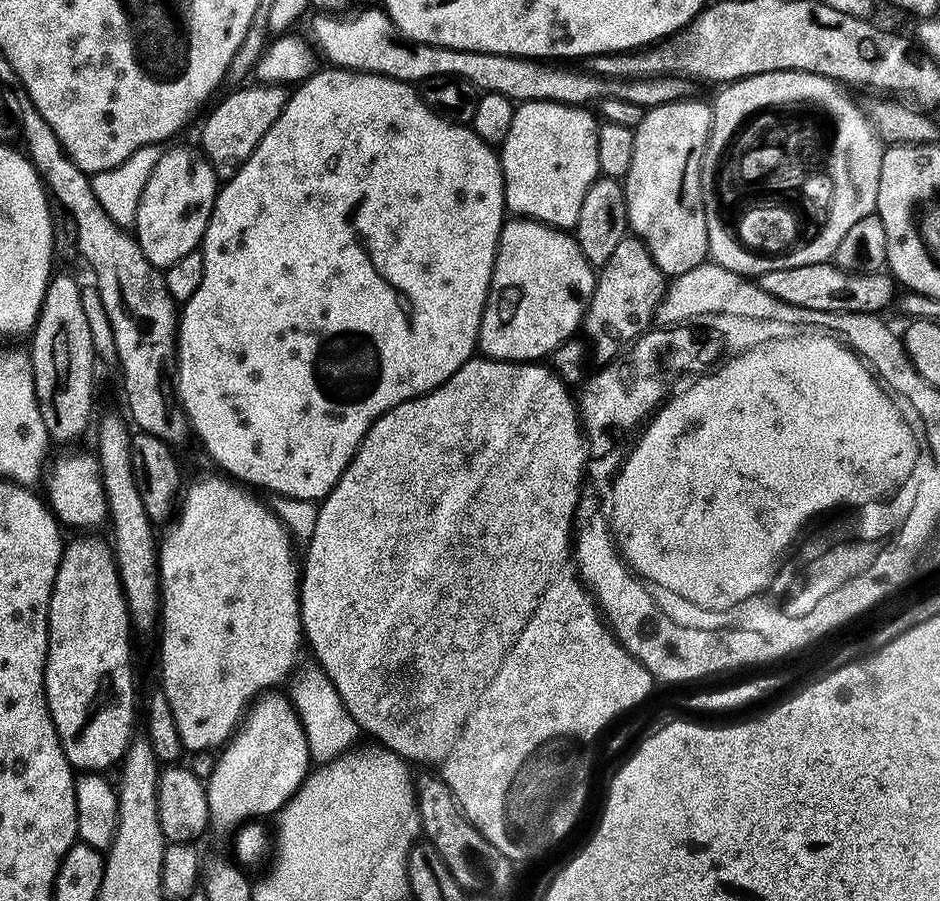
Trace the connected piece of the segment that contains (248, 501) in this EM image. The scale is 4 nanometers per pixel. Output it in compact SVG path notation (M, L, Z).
M215 474L216 476L200 476L192 485L183 489L182 495L178 500L178 507L175 509L174 515L167 521L166 527L168 529L164 532L158 540L158 565L159 565L159 585L160 585L160 610L158 613L158 633L160 632L160 677L158 677L158 683L164 688L166 698L169 700L170 710L173 711L174 722L177 724L177 734L180 735L180 741L183 747L188 752L204 752L207 748L219 749L221 746L228 743L232 733L236 731L238 725L241 722L242 717L245 714L246 709L258 696L263 693L271 693L273 690L279 689L279 684L283 685L285 681L296 672L300 660L300 644L302 648L302 629L300 627L300 578L302 575L301 569L298 567L298 552L294 547L294 541L291 534L288 533L288 528L283 524L275 512L267 503L263 504L256 495L253 494L247 487L241 486L239 483L233 482L231 479L225 478L223 475Z

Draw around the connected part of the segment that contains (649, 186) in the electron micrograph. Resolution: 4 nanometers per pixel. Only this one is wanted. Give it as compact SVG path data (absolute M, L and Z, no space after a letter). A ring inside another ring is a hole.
M689 98L663 104L657 108L650 108L645 111L640 125L634 129L636 137L634 138L634 159L630 161L630 170L622 178L624 185L624 197L626 198L626 214L628 215L628 227L631 235L641 240L646 246L646 250L654 258L658 270L664 273L665 277L675 278L686 274L686 270L694 270L697 266L705 263L709 259L708 239L706 238L706 210L702 202L702 158L706 154L708 145L712 138L712 105L711 103Z

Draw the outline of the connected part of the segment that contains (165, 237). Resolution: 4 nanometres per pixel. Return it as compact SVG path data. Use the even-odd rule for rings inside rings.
M188 148L161 151L158 166L154 166L150 178L146 178L134 225L142 254L146 254L154 267L169 268L178 258L201 247L212 207L216 205L217 191L217 174L199 151L191 152Z

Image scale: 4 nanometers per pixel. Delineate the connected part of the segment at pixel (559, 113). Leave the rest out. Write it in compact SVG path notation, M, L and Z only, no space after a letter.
M525 100L517 107L514 122L510 122L510 130L498 152L504 175L504 207L513 217L537 220L552 228L575 229L578 214L582 211L582 198L586 198L586 190L590 190L590 186L600 175L600 124L597 117L592 117L588 112L589 109L584 106L537 100Z

